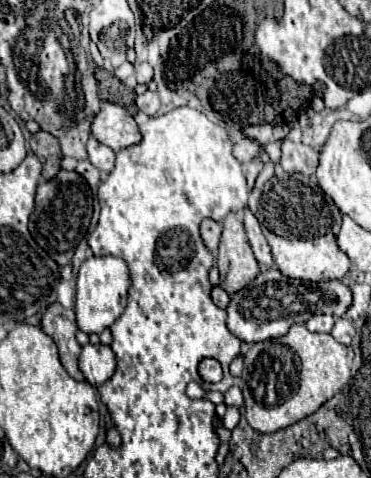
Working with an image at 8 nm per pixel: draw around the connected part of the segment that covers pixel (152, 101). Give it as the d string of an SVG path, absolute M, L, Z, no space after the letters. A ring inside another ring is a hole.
M146 91L146 93L136 97L136 105L146 115L156 115L158 109L160 109L160 97L154 91Z

